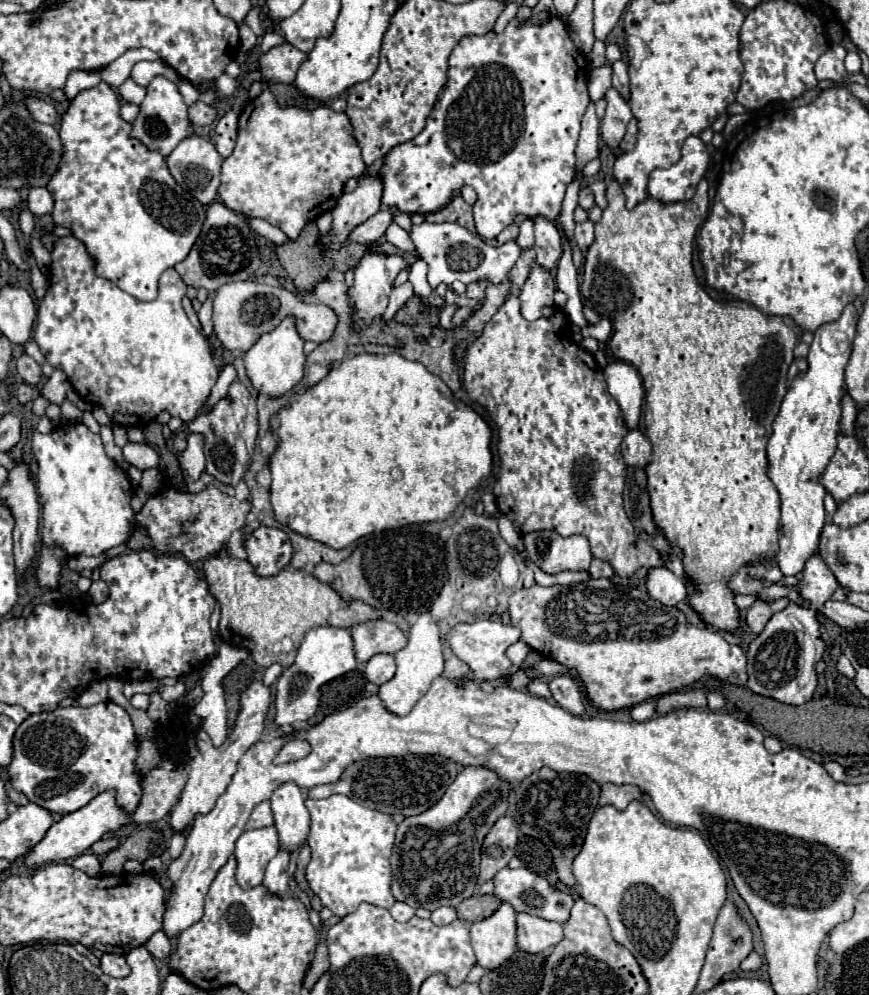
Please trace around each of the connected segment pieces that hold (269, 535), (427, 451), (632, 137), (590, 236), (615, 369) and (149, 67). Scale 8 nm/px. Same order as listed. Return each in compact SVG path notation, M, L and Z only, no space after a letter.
M258 527L244 541L246 561L260 577L280 573L292 557L292 543L284 531L276 527Z
M362 353L352 359L346 359L340 363L340 367L332 369L320 383L310 387L306 393L298 395L296 401L292 401L286 409L282 409L276 415L276 427L274 435L278 439L276 451L270 455L270 471L272 471L272 487L270 487L270 501L272 501L272 513L274 519L292 529L294 533L300 533L304 537L310 537L314 541L320 541L332 549L346 549L350 543L356 539L384 531L384 529L394 529L410 523L428 523L428 521L442 521L452 515L452 511L462 503L464 495L476 487L488 473L490 473L490 463L492 463L492 453L490 453L490 429L486 421L474 413L470 407L458 403L452 395L452 391L446 387L446 383L432 375L422 363L408 361L398 353L388 353L388 355L372 355L372 353Z
M632 119L632 121L628 123L626 135L624 135L622 143L620 143L620 151L622 151L622 153L626 153L626 151L632 151L632 147L636 145L636 131L638 131L638 127L636 127L636 119Z
M584 221L584 223L576 223L576 231L574 231L574 237L576 237L576 243L578 247L582 249L582 253L590 247L590 243L594 241L594 225L590 221Z
M622 361L610 363L604 369L604 379L608 383L608 389L612 397L618 401L622 411L622 425L628 431L638 429L640 421L640 405L642 405L642 381L638 371Z
M140 61L132 69L132 81L136 85L140 85L140 87L148 87L148 83L156 75L164 75L166 79L170 79L174 83L180 79L180 75L172 67L168 67L166 63L162 63L162 61Z

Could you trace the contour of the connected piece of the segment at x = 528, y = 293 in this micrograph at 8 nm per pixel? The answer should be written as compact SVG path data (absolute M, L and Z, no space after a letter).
M534 263L520 293L520 315L528 321L536 321L544 311L554 311L554 275Z

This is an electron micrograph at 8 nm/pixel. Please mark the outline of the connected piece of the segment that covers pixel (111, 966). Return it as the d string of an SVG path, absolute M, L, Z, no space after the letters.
M104 953L102 959L100 959L100 969L106 975L116 977L116 979L122 979L130 973L130 967L126 965L126 959L122 955L116 955L116 953Z

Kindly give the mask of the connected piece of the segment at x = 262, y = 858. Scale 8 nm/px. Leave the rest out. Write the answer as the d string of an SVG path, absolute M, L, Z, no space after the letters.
M274 825L244 831L240 835L240 839L236 841L234 855L238 861L236 881L242 889L256 887L262 883L264 869L270 863L270 859L278 853L278 847L280 847L280 841Z

